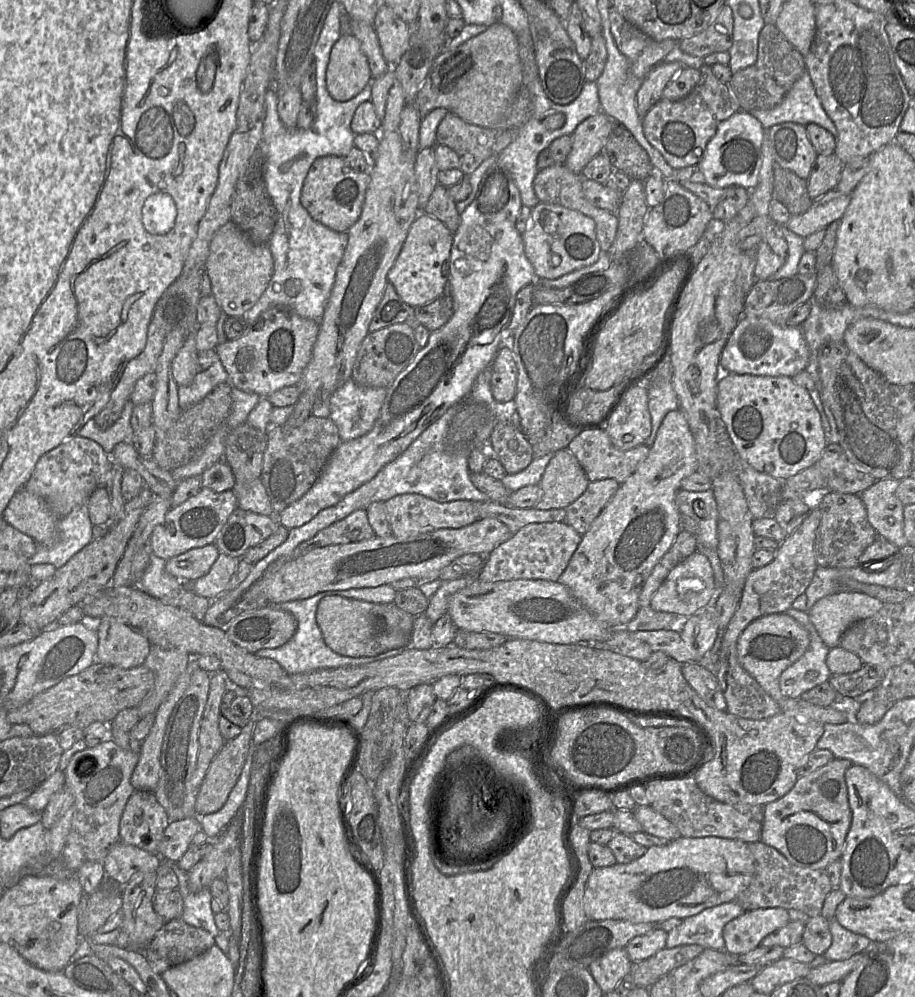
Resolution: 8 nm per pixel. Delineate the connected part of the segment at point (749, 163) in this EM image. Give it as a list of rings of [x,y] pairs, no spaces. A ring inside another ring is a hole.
[[[742,110],[721,122],[698,163],[705,177],[705,183],[715,188],[741,186],[752,190],[758,183],[761,146],[765,139],[765,132],[761,122],[752,113]]]

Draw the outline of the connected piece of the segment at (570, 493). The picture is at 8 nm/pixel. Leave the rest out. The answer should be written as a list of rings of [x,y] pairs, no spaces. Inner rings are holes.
[[[567,449],[558,450],[553,453],[538,483],[541,499],[536,508],[540,510],[565,509],[586,490],[588,483],[589,480],[575,456]]]

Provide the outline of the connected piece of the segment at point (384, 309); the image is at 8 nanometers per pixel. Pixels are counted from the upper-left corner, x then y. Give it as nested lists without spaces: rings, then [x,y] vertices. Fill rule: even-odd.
[[[387,282],[383,297],[369,324],[369,333],[397,323],[408,322],[414,308],[406,304],[397,294],[394,286]]]

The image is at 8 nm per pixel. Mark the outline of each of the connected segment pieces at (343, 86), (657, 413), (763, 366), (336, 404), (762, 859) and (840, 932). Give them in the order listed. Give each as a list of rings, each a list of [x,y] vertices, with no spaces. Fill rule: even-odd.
[[[342,34],[332,47],[326,71],[330,96],[345,102],[358,95],[371,80],[368,59],[352,34]]]
[[[671,352],[650,373],[643,382],[648,390],[648,410],[653,421],[653,428],[649,435],[649,447],[655,441],[657,431],[670,411],[679,409],[679,400],[672,386]]]
[[[754,316],[741,317],[720,357],[723,372],[756,376],[794,377],[806,370],[808,363],[809,348],[801,326],[779,326]]]
[[[347,380],[329,398],[329,418],[336,424],[341,442],[368,433],[377,420],[387,387],[365,387]]]
[[[761,841],[748,843],[754,858],[754,875],[735,902],[745,911],[760,908],[795,909],[809,917],[821,915],[825,898],[833,889],[825,869],[811,869],[790,863],[779,851]]]
[[[829,919],[829,927],[832,943],[823,956],[830,962],[850,959],[862,953],[872,943],[869,938],[841,926],[836,919]]]

